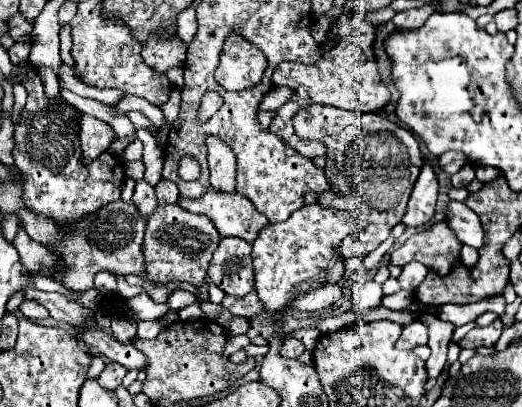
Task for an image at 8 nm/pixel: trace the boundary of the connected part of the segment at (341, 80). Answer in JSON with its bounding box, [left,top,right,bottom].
[270,33,390,159]

